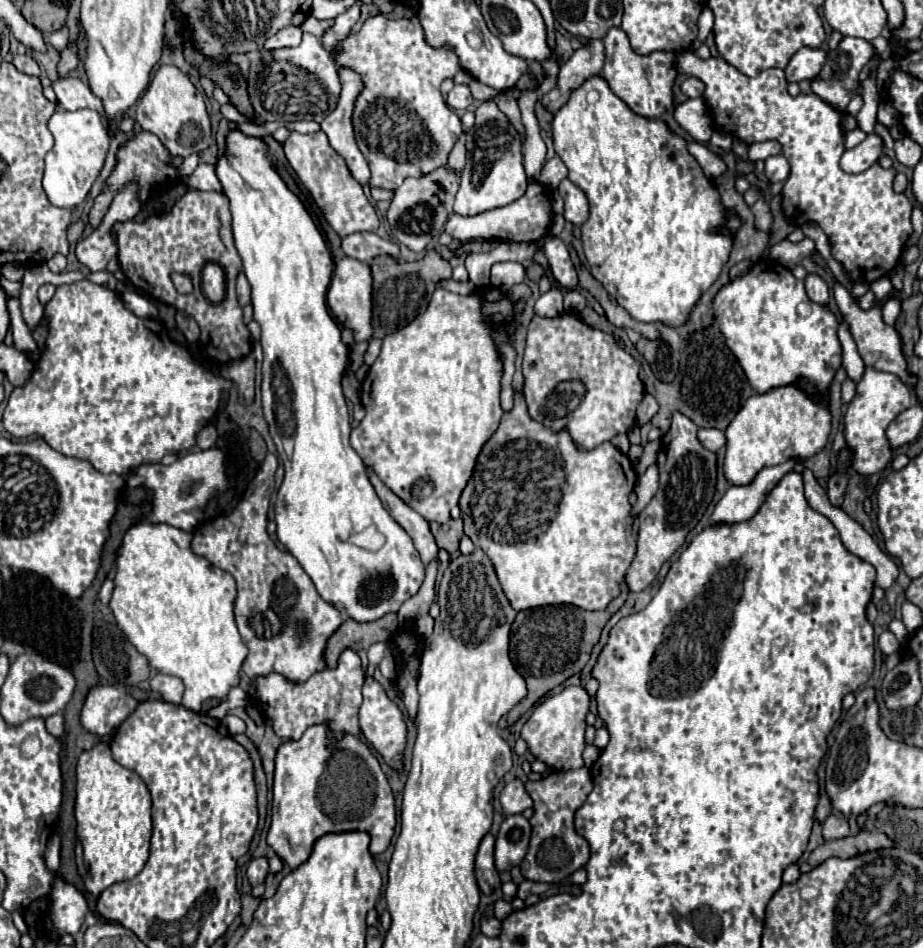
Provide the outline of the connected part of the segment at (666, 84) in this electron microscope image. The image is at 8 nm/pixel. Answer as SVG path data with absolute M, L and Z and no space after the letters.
M611 27L607 31L607 35L603 37L603 45L605 45L605 55L607 55L605 67L603 67L603 77L609 83L611 91L623 103L627 103L627 107L633 113L643 115L647 119L657 119L659 115L663 115L665 111L675 107L673 83L679 75L679 71L675 67L675 59L677 59L677 55L681 55L685 51L653 51L649 55L639 55L631 49L631 43L621 27Z

